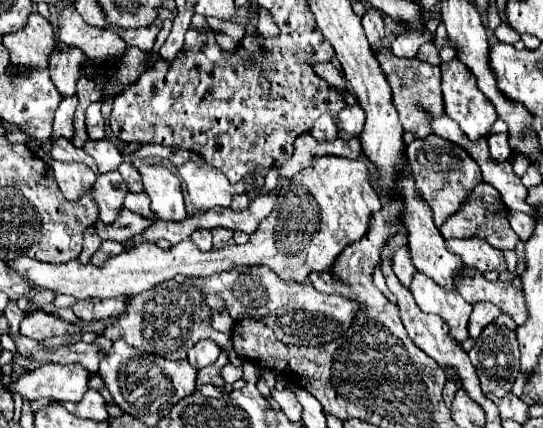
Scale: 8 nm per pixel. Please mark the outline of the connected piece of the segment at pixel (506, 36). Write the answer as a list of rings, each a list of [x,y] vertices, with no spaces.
[[[500,24],[496,30],[494,30],[494,36],[498,38],[498,42],[504,42],[504,44],[516,44],[520,40],[520,34],[516,34],[512,28],[508,28],[506,24]]]

